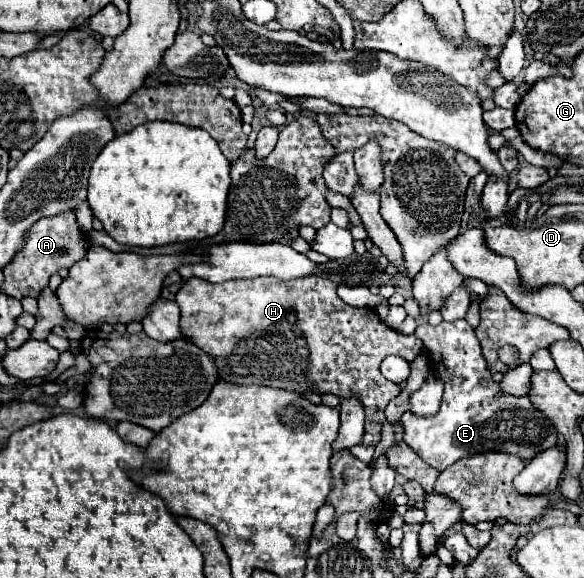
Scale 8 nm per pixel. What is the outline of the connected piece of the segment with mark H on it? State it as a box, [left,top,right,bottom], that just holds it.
[175,276,423,446]

